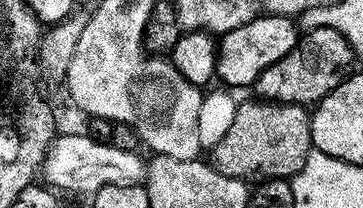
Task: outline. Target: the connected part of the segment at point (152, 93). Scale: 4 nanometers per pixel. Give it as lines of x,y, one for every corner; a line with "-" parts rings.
144,55
144,85
135,83
132,86
133,95
140,95
138,91
144,87
144,137
139,142
153,154
192,161
204,151
198,136
198,115
205,94
201,88
188,82
169,58
162,57

